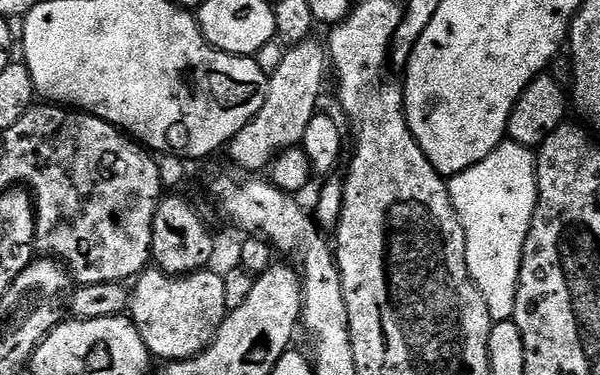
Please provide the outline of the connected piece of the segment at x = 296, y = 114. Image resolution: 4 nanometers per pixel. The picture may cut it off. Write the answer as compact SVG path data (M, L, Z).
M302 39L291 44L285 50L276 67L276 71L269 74L264 85L264 96L261 98L258 113L234 136L228 146L230 157L242 169L263 169L279 151L297 146L301 142L307 122L318 112L318 96L322 93L322 80L328 77L328 54L321 44L314 39Z

